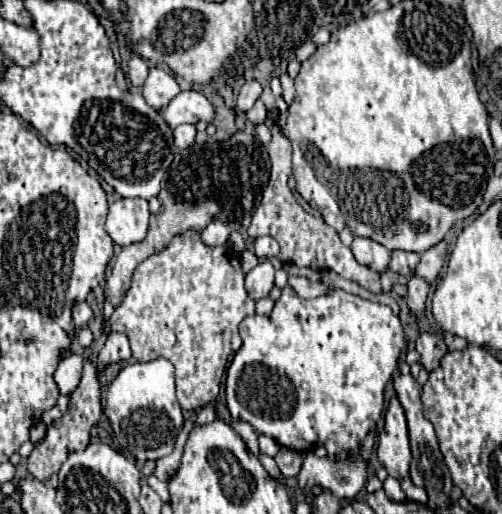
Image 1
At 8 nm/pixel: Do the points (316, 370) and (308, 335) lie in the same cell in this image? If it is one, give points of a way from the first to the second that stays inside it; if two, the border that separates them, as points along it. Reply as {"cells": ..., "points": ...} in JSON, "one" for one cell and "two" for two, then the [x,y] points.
{"cells":"one","points":[[308,353]]}

